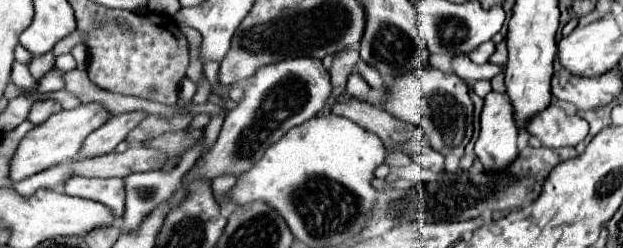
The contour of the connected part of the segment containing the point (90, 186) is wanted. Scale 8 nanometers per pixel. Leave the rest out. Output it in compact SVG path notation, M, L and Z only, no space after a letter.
M72 178L66 182L64 192L68 196L80 196L102 202L116 216L124 212L124 182L122 178Z

